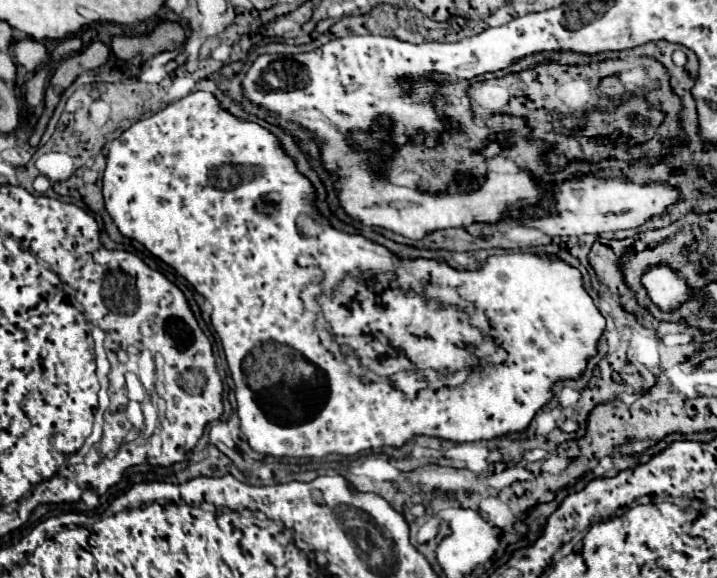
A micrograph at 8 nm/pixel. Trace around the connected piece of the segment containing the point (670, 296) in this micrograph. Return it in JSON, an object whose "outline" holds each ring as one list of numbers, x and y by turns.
{"outline":[[664,265,650,269,642,277,642,283,646,285,650,299,664,311,678,307,688,297,688,287,682,283,682,279,674,271,670,271]]}

